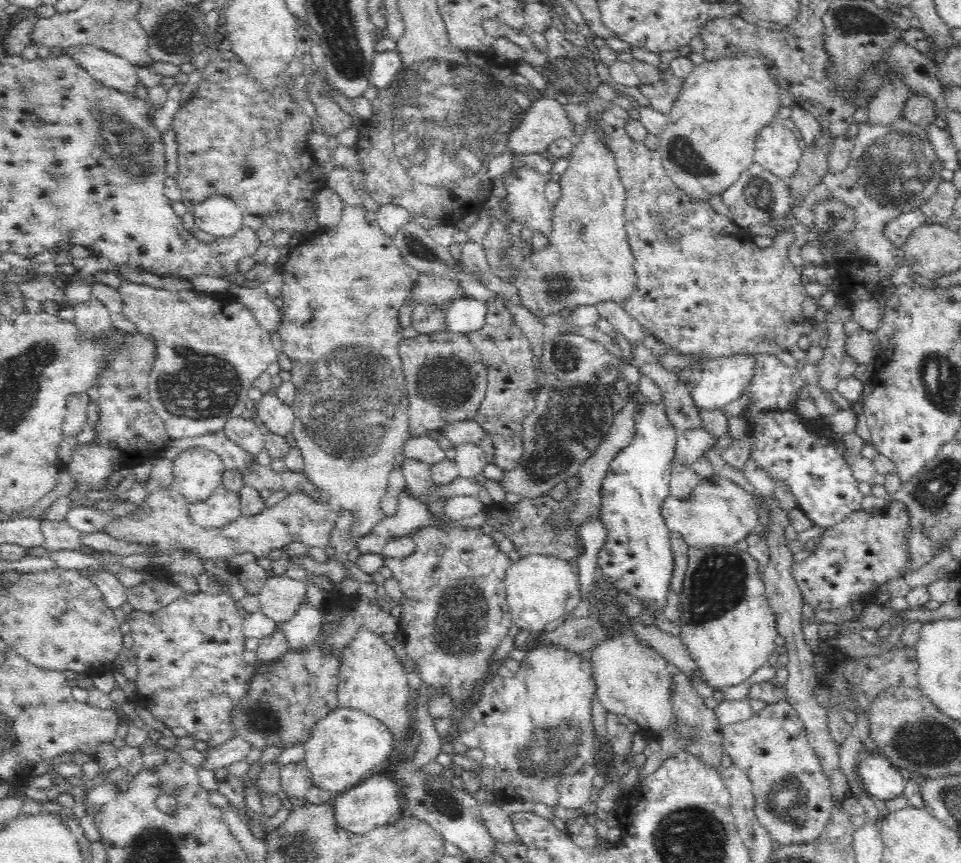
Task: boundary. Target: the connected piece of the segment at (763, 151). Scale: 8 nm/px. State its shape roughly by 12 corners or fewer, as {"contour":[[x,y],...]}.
{"contour":[[784,122],[764,127],[754,163],[784,181],[802,149]]}

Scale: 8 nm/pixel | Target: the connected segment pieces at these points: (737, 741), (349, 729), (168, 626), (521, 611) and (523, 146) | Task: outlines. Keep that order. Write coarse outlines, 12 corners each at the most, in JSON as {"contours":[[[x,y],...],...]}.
{"contours":[[[787,699],[722,728],[771,840],[816,840],[830,781]],[[339,705],[303,743],[313,784],[337,795],[384,767],[381,720]],[[239,603],[134,609],[128,660],[168,732],[215,749],[253,691]],[[530,554],[505,576],[513,624],[533,636],[578,608],[577,566]],[[562,98],[533,100],[507,140],[515,154],[538,154],[575,139]]]}

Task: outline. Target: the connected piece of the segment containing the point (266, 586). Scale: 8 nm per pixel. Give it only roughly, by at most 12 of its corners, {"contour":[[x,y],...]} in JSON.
{"contour":[[268,577],[257,594],[261,611],[290,620],[307,600],[306,582]]}

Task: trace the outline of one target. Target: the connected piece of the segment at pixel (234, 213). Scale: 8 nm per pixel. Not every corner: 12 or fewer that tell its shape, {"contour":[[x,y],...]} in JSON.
{"contour":[[224,196],[190,207],[210,236],[242,228],[242,210]]}

